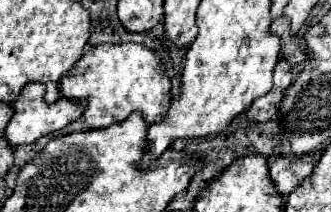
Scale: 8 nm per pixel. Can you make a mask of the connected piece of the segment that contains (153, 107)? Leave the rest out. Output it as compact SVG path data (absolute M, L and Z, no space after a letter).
M137 43L95 45L61 81L61 93L67 99L87 99L87 111L83 115L91 129L125 121L133 111L141 111L147 123L159 123L169 111L169 91L171 79L165 73L161 57L153 49Z

